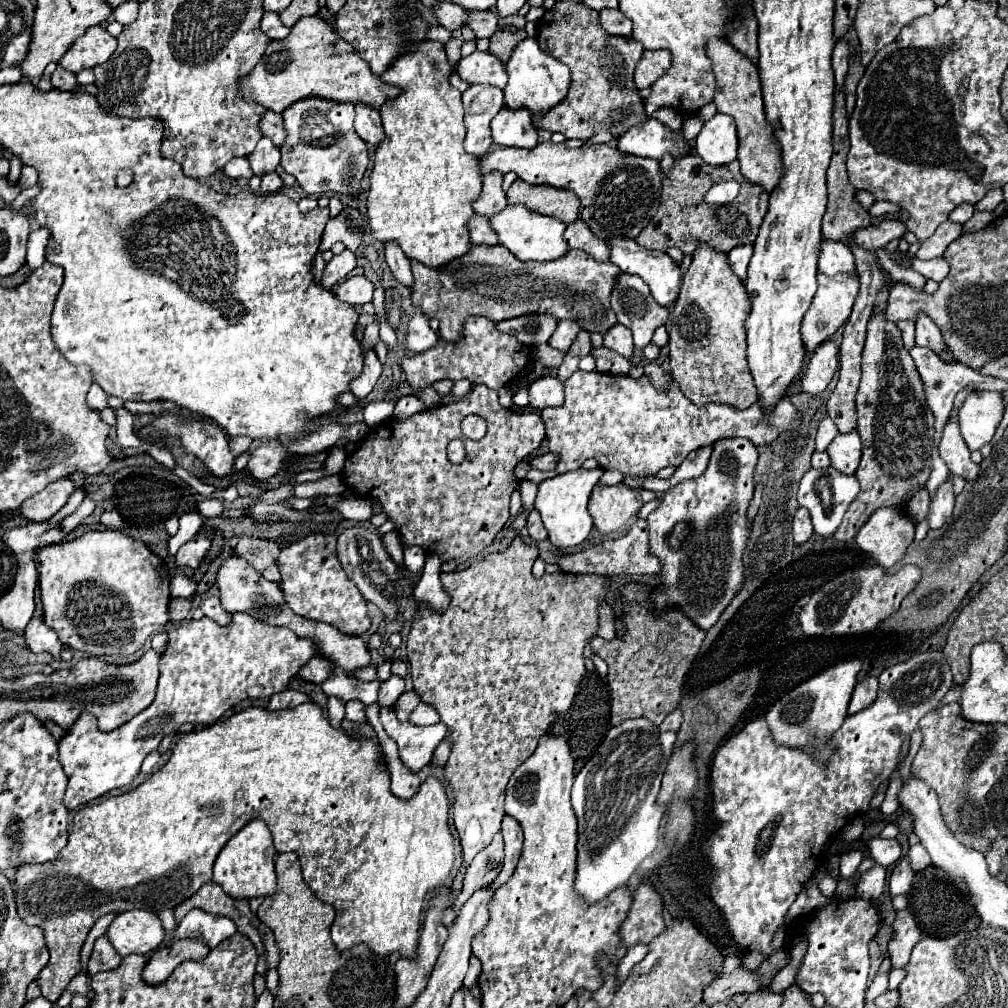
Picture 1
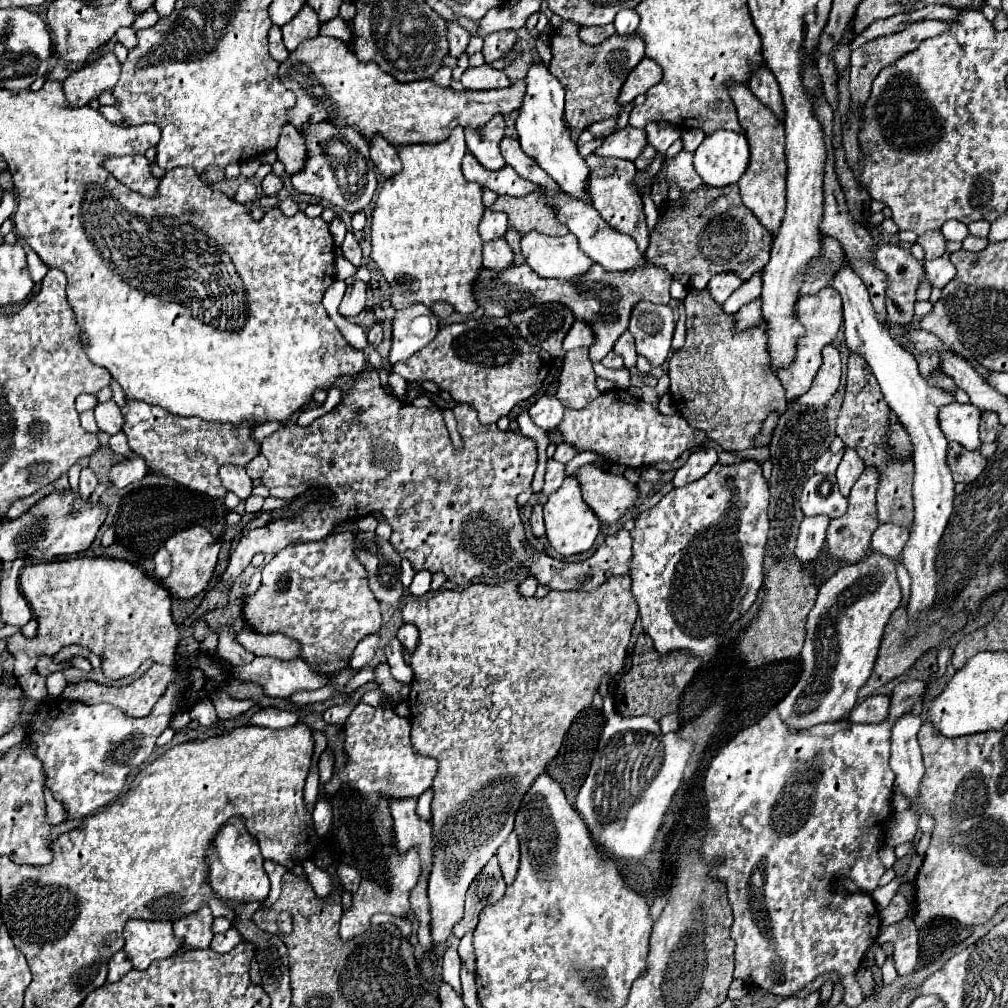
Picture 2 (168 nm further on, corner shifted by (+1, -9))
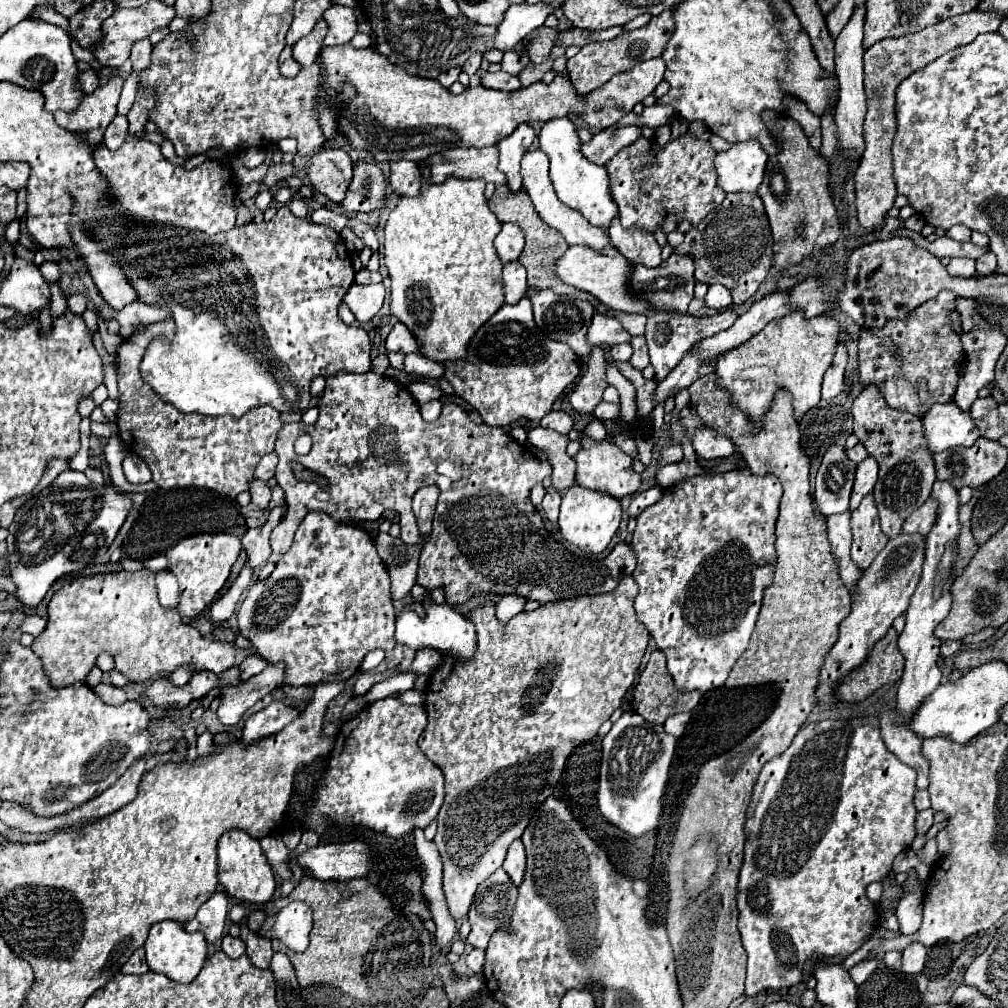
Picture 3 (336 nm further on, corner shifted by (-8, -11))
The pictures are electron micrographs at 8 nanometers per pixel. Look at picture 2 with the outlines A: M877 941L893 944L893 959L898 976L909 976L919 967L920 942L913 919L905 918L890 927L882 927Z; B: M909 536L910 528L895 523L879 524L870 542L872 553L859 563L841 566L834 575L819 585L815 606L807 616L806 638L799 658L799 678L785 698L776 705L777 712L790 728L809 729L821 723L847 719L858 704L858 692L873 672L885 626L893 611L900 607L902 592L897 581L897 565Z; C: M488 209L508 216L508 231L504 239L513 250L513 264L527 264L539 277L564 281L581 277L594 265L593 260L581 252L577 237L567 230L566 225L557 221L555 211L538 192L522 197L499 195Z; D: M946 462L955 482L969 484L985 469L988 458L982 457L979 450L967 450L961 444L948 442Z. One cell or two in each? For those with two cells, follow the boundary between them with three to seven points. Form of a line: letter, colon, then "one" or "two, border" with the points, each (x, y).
A: one
B: two, border (872, 552), (881, 552), (898, 559)
C: two, border (569, 232), (558, 236), (536, 230), (527, 232), (519, 241), (526, 263)
D: one

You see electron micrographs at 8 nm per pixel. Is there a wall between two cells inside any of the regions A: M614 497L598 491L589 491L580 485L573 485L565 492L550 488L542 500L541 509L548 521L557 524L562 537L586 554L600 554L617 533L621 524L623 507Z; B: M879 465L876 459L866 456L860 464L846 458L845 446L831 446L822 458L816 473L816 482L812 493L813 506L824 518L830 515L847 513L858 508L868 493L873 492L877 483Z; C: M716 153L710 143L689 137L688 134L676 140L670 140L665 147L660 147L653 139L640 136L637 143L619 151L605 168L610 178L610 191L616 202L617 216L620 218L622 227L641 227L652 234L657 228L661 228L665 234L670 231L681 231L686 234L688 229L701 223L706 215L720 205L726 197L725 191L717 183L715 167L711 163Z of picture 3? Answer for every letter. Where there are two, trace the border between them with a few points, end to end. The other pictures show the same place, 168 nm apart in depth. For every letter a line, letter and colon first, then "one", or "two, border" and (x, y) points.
A: two, border (563, 492), (558, 508), (557, 523)
B: two, border (857, 464), (848, 498), (848, 505), (851, 509)
C: one

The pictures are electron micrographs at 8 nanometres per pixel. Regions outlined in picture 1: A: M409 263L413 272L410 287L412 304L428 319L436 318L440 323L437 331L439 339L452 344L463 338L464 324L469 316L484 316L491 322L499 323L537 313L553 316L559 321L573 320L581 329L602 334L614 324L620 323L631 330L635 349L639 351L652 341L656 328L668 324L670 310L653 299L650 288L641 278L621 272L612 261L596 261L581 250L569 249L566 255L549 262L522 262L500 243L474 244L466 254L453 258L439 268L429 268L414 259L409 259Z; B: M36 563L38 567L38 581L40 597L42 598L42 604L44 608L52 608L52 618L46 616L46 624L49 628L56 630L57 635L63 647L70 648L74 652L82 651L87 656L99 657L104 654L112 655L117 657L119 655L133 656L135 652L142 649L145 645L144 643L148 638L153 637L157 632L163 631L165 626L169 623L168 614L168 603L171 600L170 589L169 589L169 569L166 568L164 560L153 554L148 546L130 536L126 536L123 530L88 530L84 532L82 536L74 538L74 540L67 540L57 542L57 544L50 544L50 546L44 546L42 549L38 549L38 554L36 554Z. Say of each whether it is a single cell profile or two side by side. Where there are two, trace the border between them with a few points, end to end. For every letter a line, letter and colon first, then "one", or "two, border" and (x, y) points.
A: two, border (621, 272), (615, 278), (609, 296), (610, 306), (617, 322)
B: one

